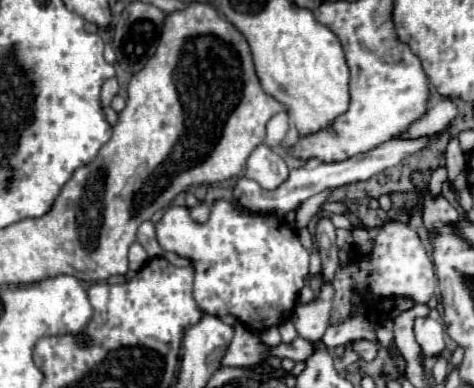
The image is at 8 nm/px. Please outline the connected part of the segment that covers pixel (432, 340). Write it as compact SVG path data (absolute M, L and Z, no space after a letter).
M431 317L415 321L415 337L421 345L423 357L437 357L445 349L445 329Z

